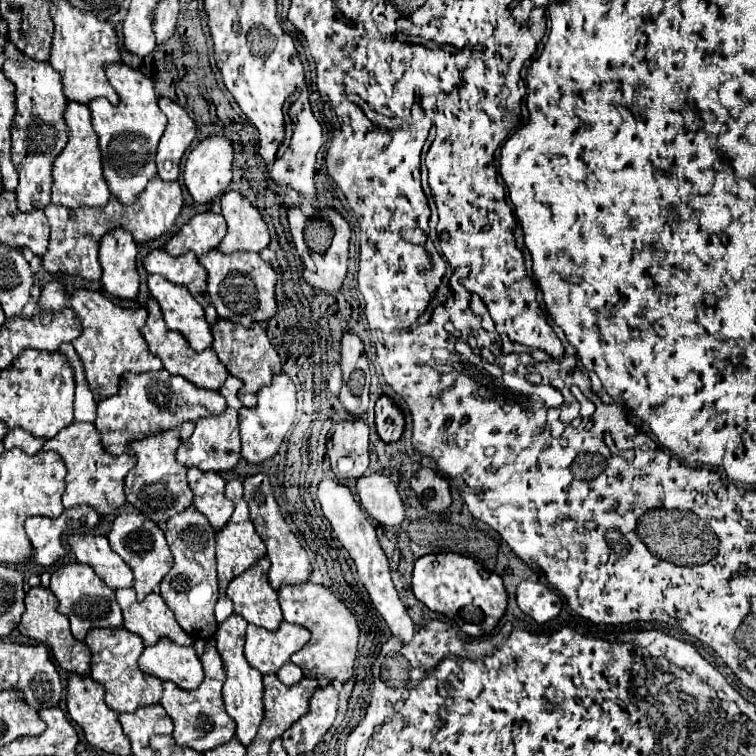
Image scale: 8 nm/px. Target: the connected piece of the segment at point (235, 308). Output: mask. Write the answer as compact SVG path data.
M211 250L209 254L201 256L199 262L209 274L209 296L213 306L217 308L219 318L231 320L239 326L251 326L253 322L269 322L277 314L277 274L273 266L263 262L257 252L221 254L219 250Z

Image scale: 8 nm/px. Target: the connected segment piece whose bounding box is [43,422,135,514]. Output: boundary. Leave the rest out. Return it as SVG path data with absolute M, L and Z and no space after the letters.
M71 422L57 436L47 440L43 450L55 450L63 458L63 462L67 464L67 476L65 476L67 488L63 494L63 506L65 508L89 504L99 514L111 514L113 510L117 510L125 504L123 484L125 484L125 476L135 466L135 458L129 454L123 454L123 456L107 454L103 450L101 434L97 432L95 424Z

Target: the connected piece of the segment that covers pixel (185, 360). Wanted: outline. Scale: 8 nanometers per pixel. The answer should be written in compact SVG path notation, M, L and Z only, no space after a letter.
M149 298L149 302L147 302L147 312L149 312L149 318L147 318L147 324L145 324L145 328L143 328L141 332L143 332L143 338L145 338L147 344L149 344L149 352L161 358L165 370L167 370L169 374L173 374L173 376L175 376L175 374L177 374L177 376L183 376L185 380L189 380L191 384L195 384L195 386L199 386L199 388L219 390L219 386L223 386L223 382L227 380L229 372L227 372L227 368L219 362L215 350L213 350L213 348L207 348L207 350L203 350L203 352L195 352L195 350L191 350L189 342L187 342L179 332L167 330L165 322L163 322L163 318L161 318L161 308L159 308L159 304L157 304L153 298Z

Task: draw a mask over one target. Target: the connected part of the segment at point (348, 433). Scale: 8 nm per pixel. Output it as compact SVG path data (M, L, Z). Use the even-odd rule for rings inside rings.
M343 420L333 424L327 456L335 474L339 472L339 458L351 458L353 468L343 472L341 478L361 478L369 466L369 426L363 420Z

